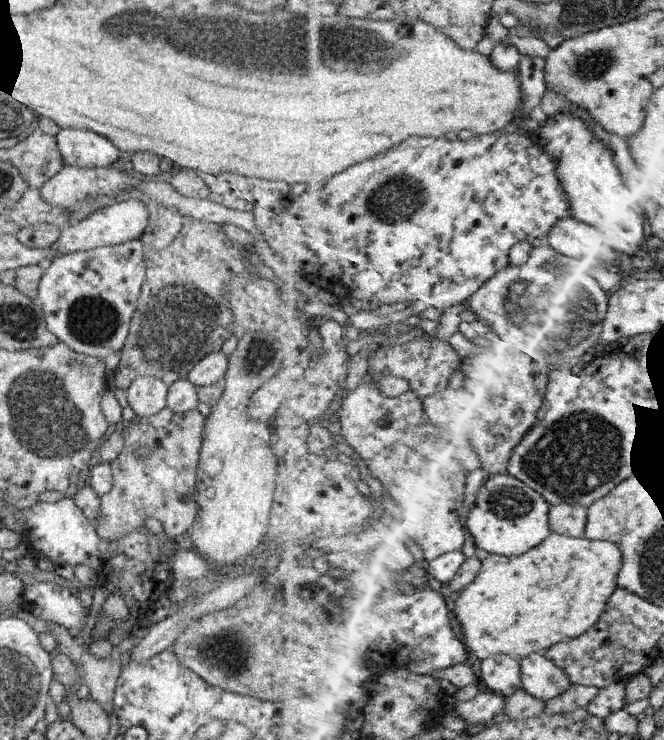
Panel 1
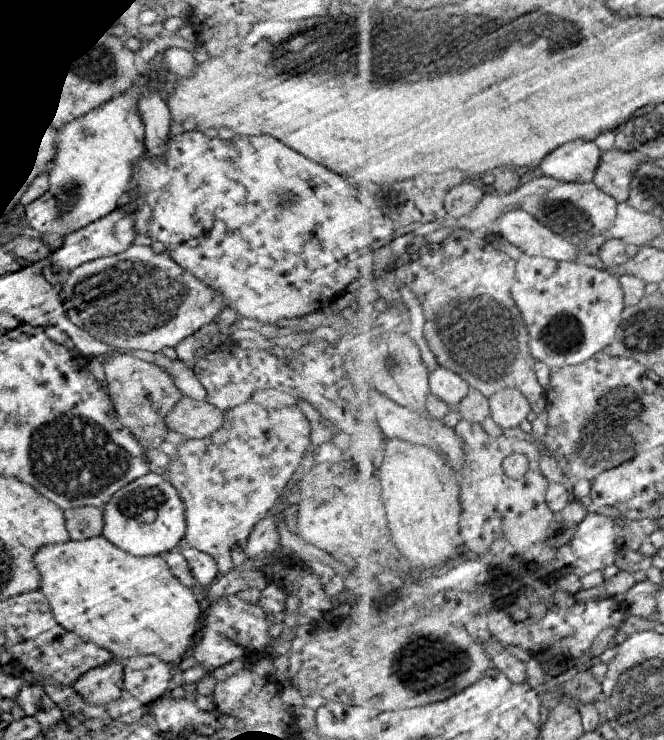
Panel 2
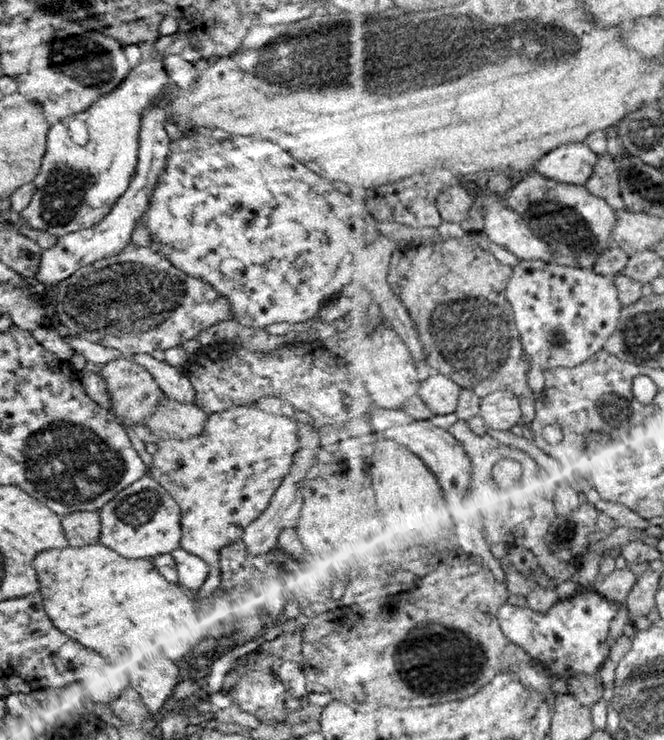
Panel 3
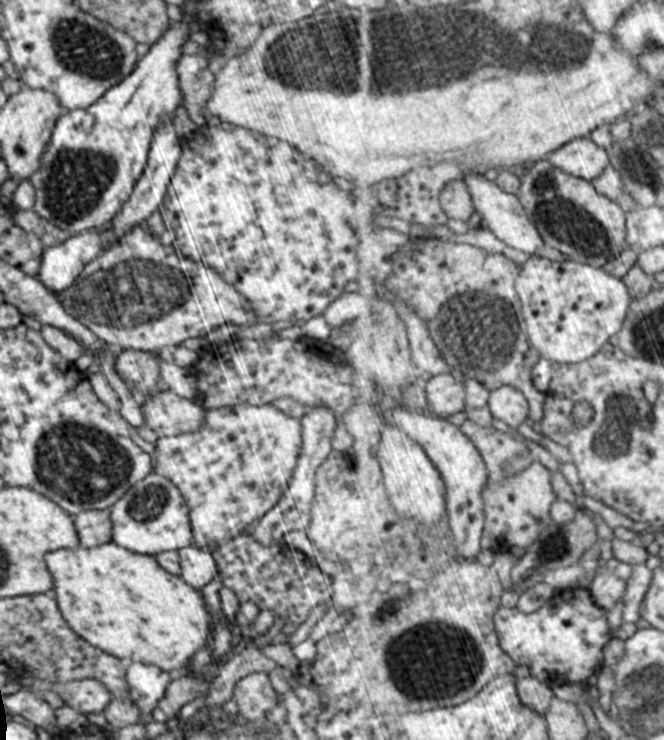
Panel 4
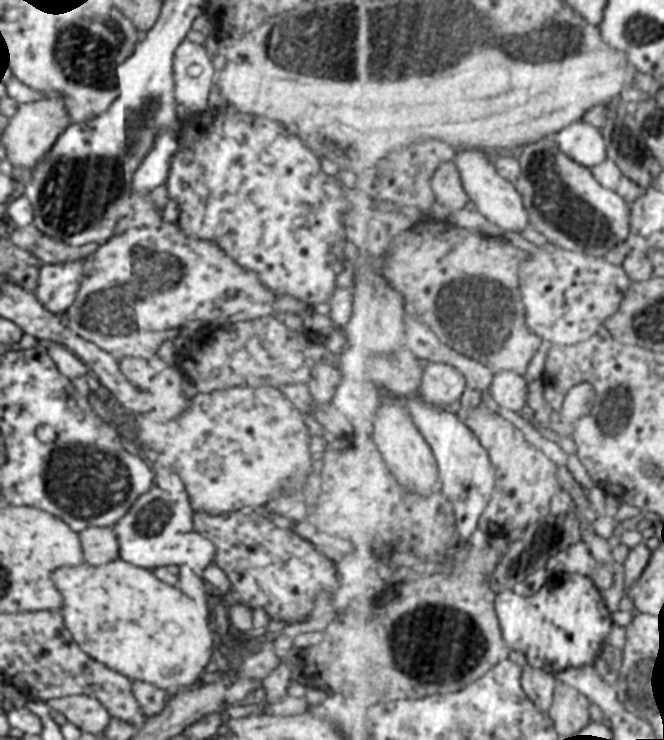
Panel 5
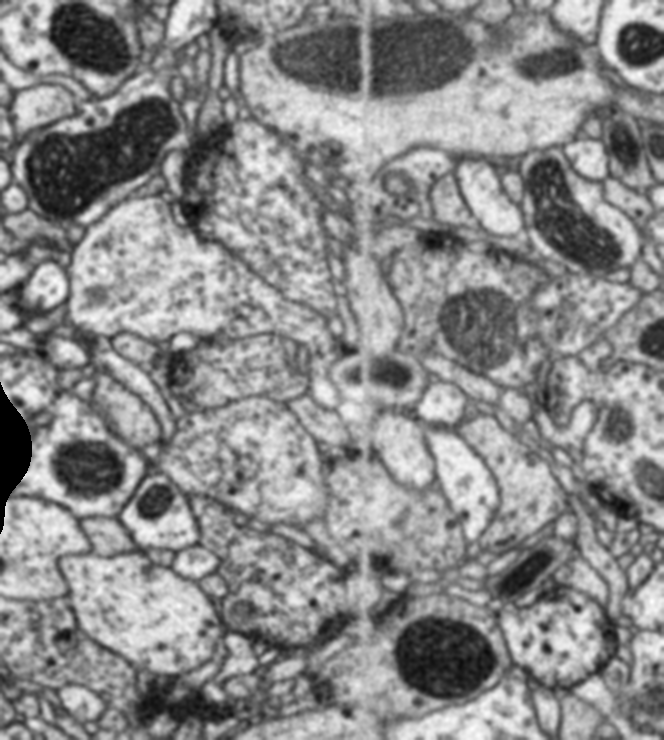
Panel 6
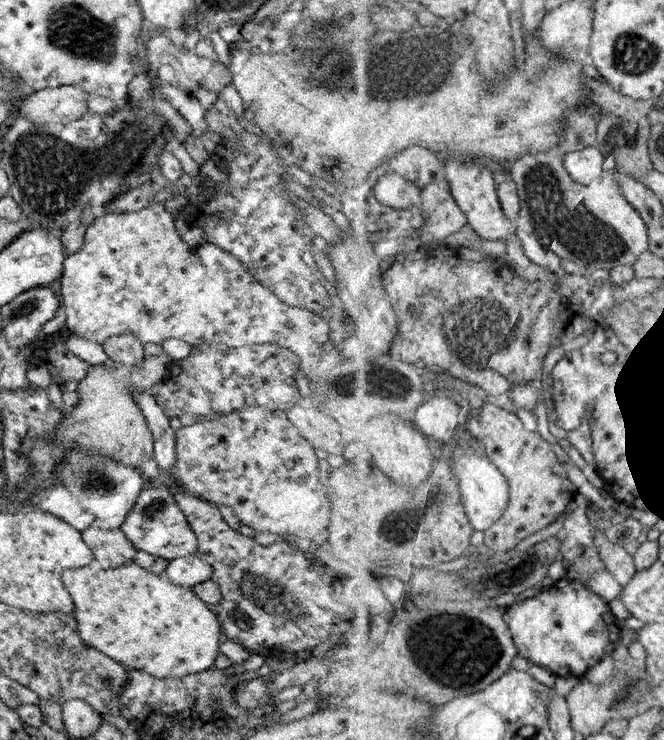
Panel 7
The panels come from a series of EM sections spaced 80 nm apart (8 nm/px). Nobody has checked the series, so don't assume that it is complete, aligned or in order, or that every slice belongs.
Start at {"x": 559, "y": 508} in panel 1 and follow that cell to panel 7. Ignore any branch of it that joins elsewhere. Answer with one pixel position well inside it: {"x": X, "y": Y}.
{"x": 111, "y": 549}

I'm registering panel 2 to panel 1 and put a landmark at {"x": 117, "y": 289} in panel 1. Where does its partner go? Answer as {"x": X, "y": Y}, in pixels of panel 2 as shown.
{"x": 537, "y": 301}

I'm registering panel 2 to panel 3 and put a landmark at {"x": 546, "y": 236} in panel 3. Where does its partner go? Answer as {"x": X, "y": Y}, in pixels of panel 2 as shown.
{"x": 554, "y": 232}

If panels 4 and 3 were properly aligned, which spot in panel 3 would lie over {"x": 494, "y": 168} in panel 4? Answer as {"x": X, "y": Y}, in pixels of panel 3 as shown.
{"x": 486, "y": 172}

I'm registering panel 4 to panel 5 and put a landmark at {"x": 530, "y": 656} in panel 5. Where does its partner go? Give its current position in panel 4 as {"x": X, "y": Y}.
{"x": 532, "y": 671}

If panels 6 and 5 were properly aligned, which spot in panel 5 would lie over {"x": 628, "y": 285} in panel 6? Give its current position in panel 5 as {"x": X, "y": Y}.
{"x": 626, "y": 270}

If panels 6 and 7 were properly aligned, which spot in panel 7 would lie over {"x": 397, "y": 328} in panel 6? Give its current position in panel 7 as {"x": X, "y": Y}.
{"x": 393, "y": 337}

